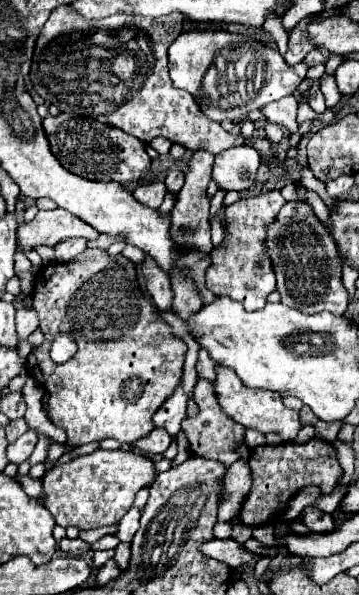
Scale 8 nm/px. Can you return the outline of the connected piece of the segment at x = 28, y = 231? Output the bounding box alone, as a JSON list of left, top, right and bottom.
[18,208,100,250]

